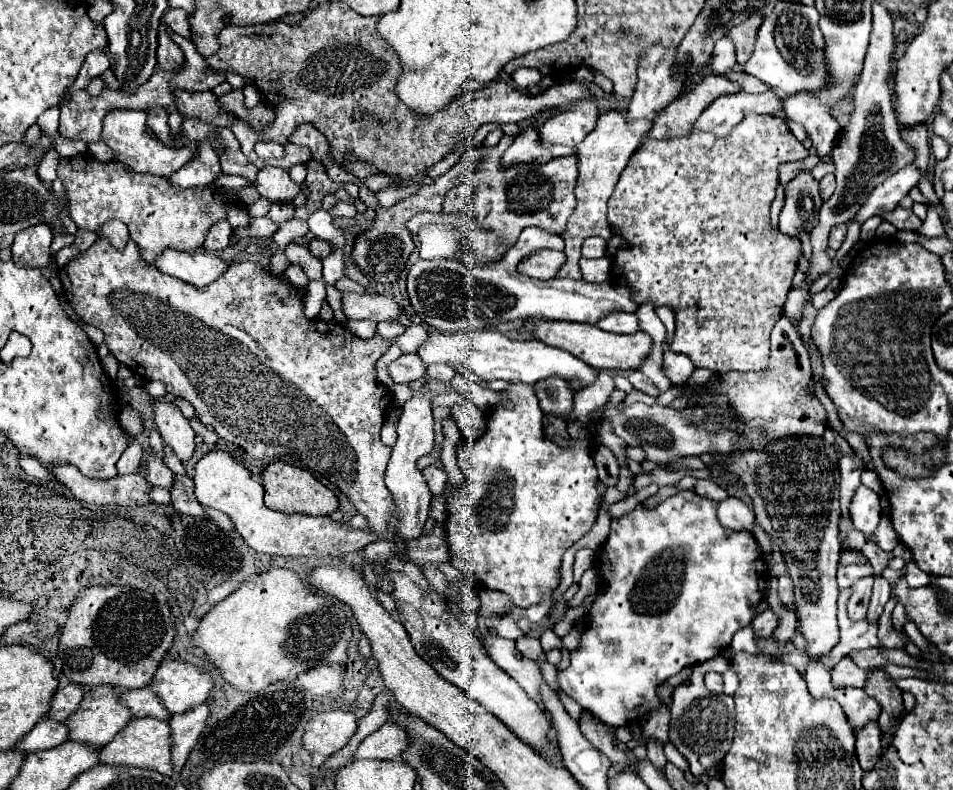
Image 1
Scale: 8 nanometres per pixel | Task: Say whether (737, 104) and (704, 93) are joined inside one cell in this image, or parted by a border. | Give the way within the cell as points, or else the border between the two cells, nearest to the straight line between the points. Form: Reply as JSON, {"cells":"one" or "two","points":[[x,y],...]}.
{"cells":"two","points":[[691,134],[690,129],[709,104],[712,104],[721,96],[738,94],[742,91]]}

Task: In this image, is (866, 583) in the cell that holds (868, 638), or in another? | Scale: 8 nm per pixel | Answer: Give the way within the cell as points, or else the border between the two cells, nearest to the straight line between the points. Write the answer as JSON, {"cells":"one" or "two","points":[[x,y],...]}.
{"cells":"two","points":[[849,589],[851,590],[849,602],[847,602],[847,612],[849,618],[852,621],[861,621],[866,619]]}

